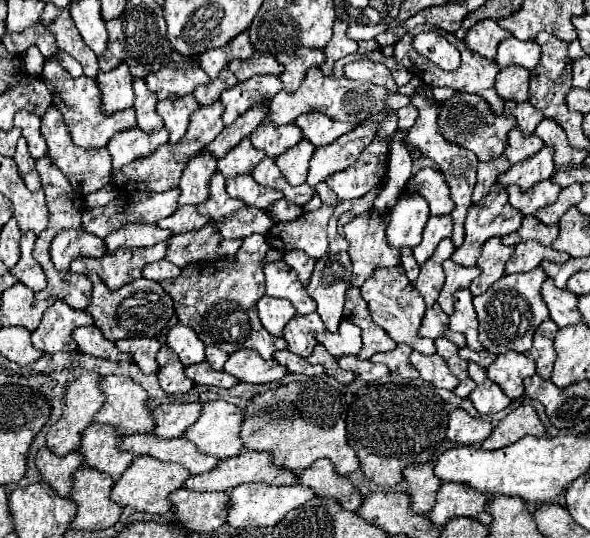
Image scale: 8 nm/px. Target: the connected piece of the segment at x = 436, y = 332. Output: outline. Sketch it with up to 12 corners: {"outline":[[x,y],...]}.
{"outline":[[439,305],[425,311],[419,335],[447,337],[465,347],[465,337],[449,331],[449,317]]}

